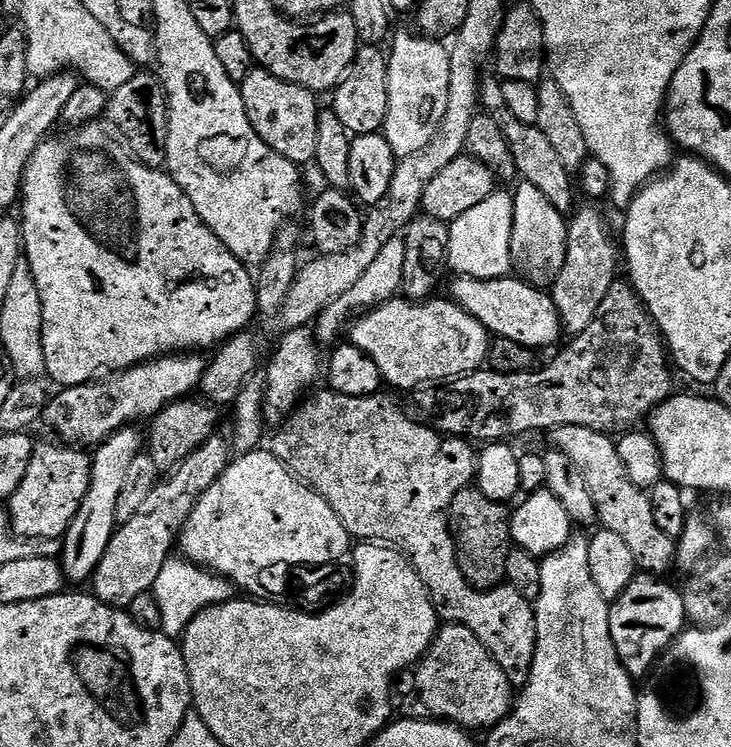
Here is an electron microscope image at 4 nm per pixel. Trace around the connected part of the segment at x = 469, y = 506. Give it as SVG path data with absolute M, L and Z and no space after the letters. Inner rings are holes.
M469 486L462 489L454 498L454 502L448 511L448 527L452 529L456 541L456 561L471 588L477 588L480 592L488 592L491 588L501 587L507 581L506 558L513 550L512 531L510 530L510 508L508 504L499 504L486 494L482 494L479 488Z

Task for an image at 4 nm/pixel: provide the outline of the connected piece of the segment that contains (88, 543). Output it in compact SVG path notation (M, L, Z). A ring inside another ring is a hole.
M132 426L118 430L106 442L97 444L91 453L90 490L86 492L86 498L82 500L82 506L78 508L74 522L70 522L67 534L62 537L64 549L58 553L58 559L64 569L64 579L69 585L87 585L96 573L98 562L102 562L102 554L106 554L106 546L110 546L110 538L118 527L115 514L122 486L125 485L126 470L146 444L145 437L139 436L136 431L137 429Z

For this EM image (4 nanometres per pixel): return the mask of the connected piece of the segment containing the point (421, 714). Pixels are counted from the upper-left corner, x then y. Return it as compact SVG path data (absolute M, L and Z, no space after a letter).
M445 623L437 631L423 660L415 665L415 672L416 701L405 706L403 712L405 717L414 720L438 720L457 725L465 730L473 730L472 728L491 730L512 713L514 689L511 682L506 678L502 666L498 666L498 662L490 654L490 650L486 650L486 646L482 646L482 642L474 634L474 630L470 630L466 626Z

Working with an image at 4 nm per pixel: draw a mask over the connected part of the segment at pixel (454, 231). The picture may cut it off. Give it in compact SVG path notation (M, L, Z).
M503 190L493 192L486 202L466 210L462 218L451 221L448 233L448 266L453 273L475 280L501 280L513 271L510 238L514 226L514 202Z

